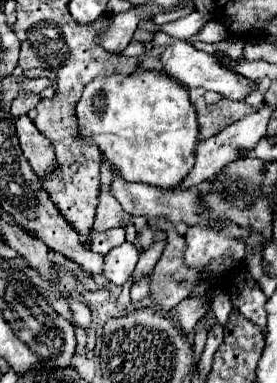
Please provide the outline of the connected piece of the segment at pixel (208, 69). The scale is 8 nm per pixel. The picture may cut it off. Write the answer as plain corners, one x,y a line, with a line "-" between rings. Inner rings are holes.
156,32
154,36
154,46
160,46
164,48
164,52
160,54
162,58
162,64
164,64
164,72
178,80
180,84
188,86
188,88
204,88
204,90
212,90
212,92
218,92
220,96
228,98
228,100
236,100
236,102
242,102
250,90
252,90
252,84
250,82
244,82
240,80
238,74
234,74
232,70
226,70
224,66
218,66
216,58
212,54
206,54
206,52
198,52
190,42
182,42
182,40
176,40
172,36
168,36
166,32

